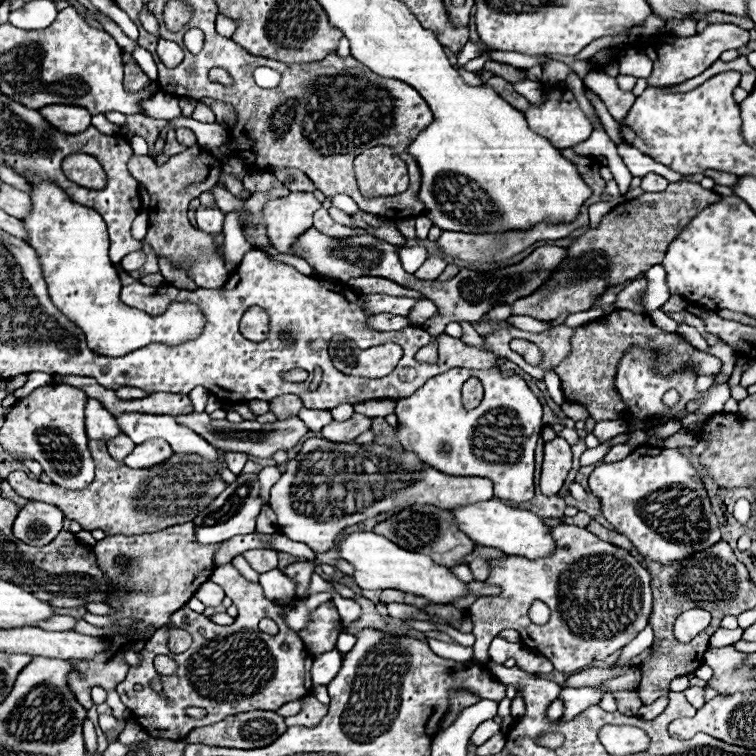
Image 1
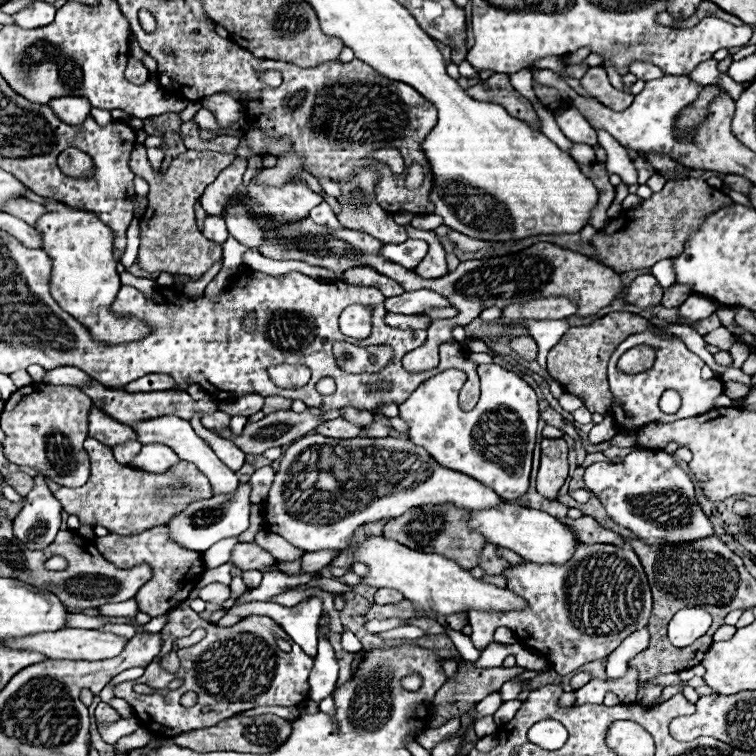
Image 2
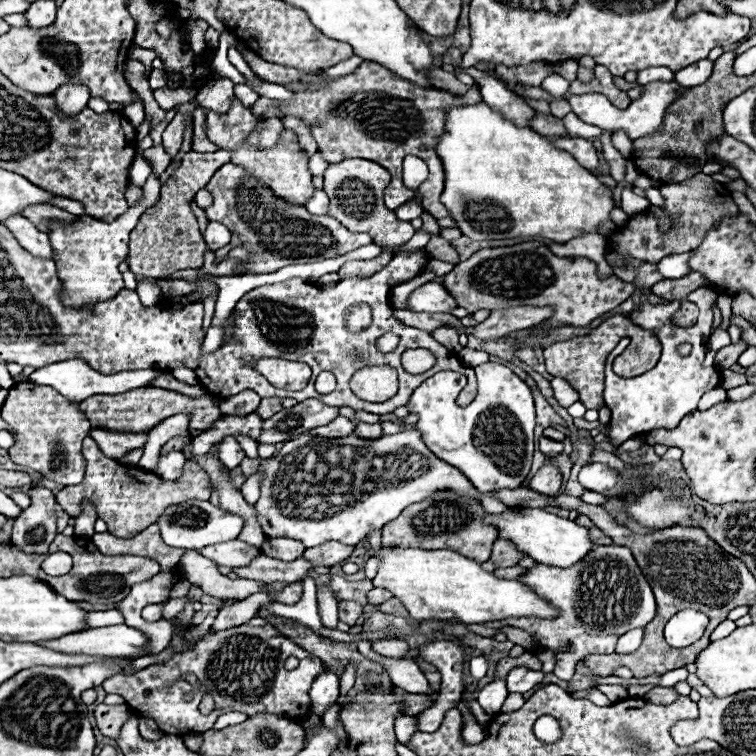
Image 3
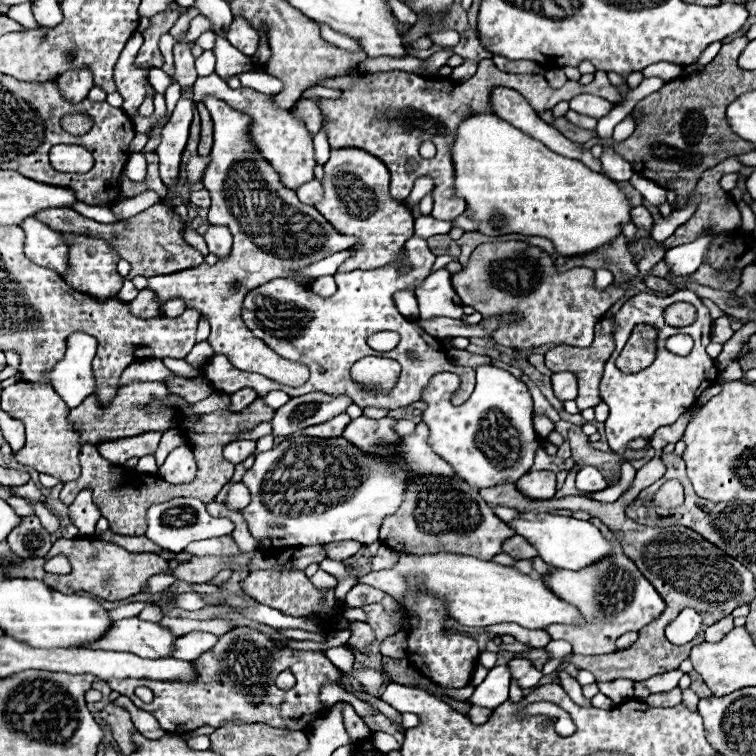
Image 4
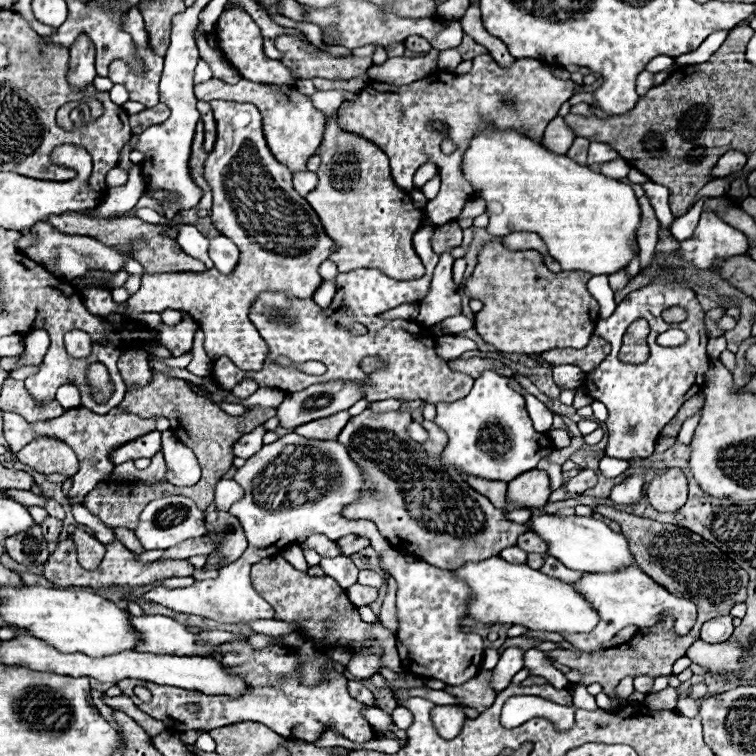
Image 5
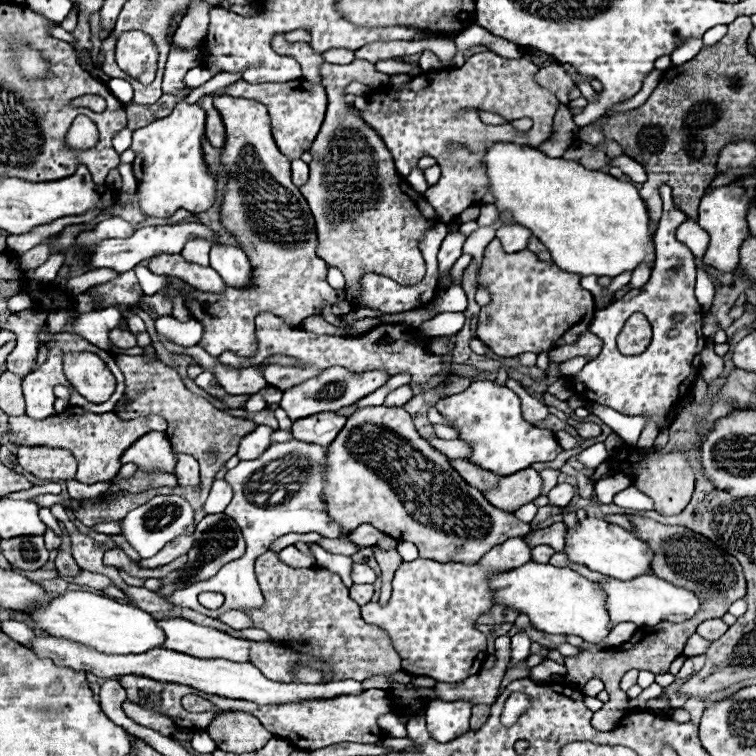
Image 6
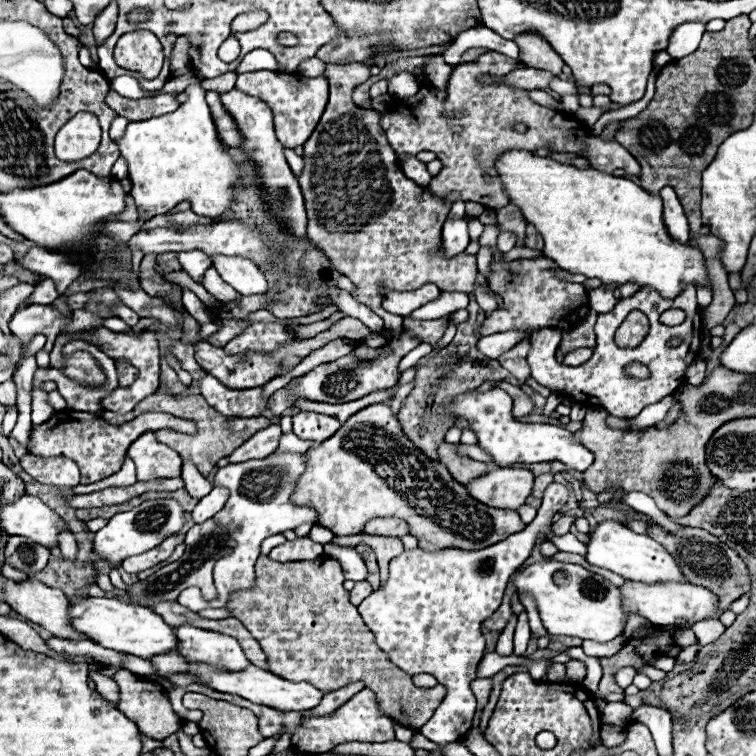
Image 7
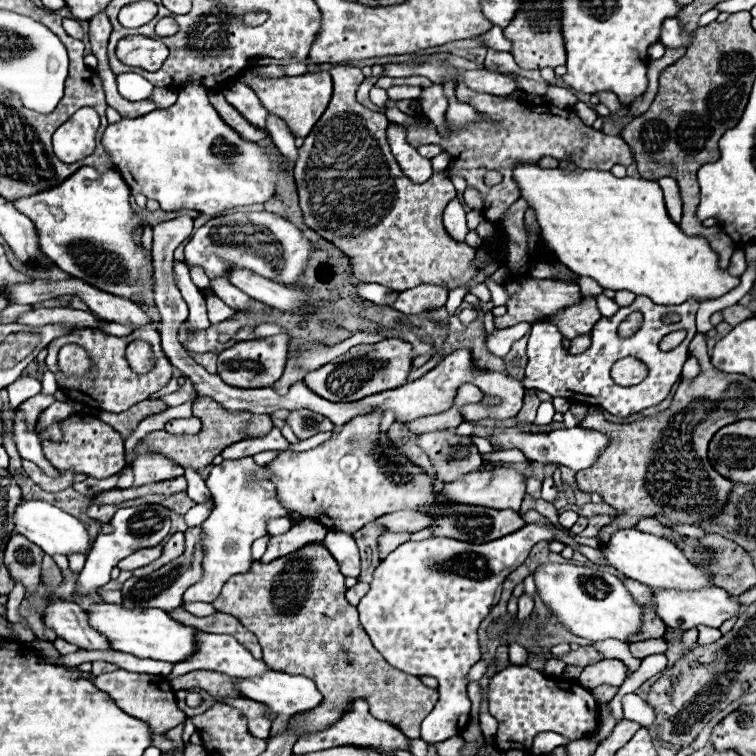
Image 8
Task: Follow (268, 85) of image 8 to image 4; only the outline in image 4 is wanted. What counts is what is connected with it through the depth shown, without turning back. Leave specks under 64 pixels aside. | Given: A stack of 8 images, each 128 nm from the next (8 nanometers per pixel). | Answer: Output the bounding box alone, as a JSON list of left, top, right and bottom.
[194,74,316,190]

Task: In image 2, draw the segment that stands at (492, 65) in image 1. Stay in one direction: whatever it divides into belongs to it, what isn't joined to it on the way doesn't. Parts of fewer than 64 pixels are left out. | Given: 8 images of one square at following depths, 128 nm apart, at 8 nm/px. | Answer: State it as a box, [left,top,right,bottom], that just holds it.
[510,68,538,102]

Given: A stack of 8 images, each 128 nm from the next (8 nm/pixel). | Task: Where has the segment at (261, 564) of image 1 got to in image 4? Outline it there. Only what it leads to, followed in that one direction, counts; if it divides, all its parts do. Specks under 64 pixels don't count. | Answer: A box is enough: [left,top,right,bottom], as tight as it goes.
[184,536,240,556]

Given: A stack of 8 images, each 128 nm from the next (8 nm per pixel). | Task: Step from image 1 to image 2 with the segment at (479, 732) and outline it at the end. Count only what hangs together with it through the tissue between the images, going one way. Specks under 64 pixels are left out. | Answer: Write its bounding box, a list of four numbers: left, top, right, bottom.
[474,716,496,738]

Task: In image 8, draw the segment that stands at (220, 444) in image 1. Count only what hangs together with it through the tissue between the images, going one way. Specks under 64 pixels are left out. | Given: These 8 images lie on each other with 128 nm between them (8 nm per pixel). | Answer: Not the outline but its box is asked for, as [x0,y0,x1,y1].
[304,338,412,402]

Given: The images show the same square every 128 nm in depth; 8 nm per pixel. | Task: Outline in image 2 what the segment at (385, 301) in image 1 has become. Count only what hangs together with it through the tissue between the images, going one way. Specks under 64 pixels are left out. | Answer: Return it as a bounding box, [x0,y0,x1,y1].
[386,290,450,314]

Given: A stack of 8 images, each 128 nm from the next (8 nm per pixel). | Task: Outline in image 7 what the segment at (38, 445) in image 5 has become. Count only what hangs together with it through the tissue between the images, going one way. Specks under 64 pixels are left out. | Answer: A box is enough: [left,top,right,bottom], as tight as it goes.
[20,454,80,488]

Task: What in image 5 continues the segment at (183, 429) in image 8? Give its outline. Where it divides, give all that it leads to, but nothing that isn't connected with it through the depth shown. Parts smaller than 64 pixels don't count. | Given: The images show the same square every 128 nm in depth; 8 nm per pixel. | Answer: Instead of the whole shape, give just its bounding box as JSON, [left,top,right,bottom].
[4,408,170,504]

